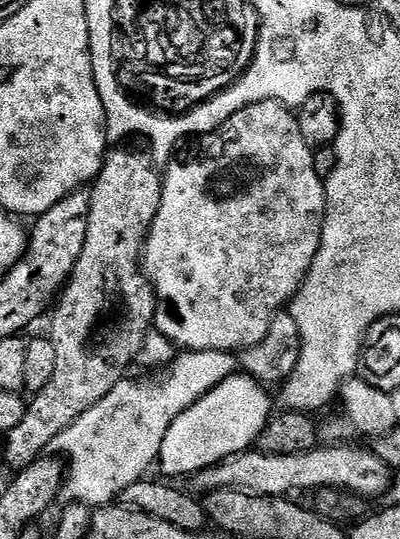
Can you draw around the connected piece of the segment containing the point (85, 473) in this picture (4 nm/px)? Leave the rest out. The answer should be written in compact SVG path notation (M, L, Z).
M224 350L185 351L178 355L170 369L160 377L118 382L107 397L101 398L92 409L88 409L60 436L53 439L50 451L66 458L67 476L63 479L60 496L65 504L80 503L91 509L111 506L128 485L141 482L147 476L145 473L150 465L158 460L160 447L172 421L220 381L235 374L238 367L235 354Z

